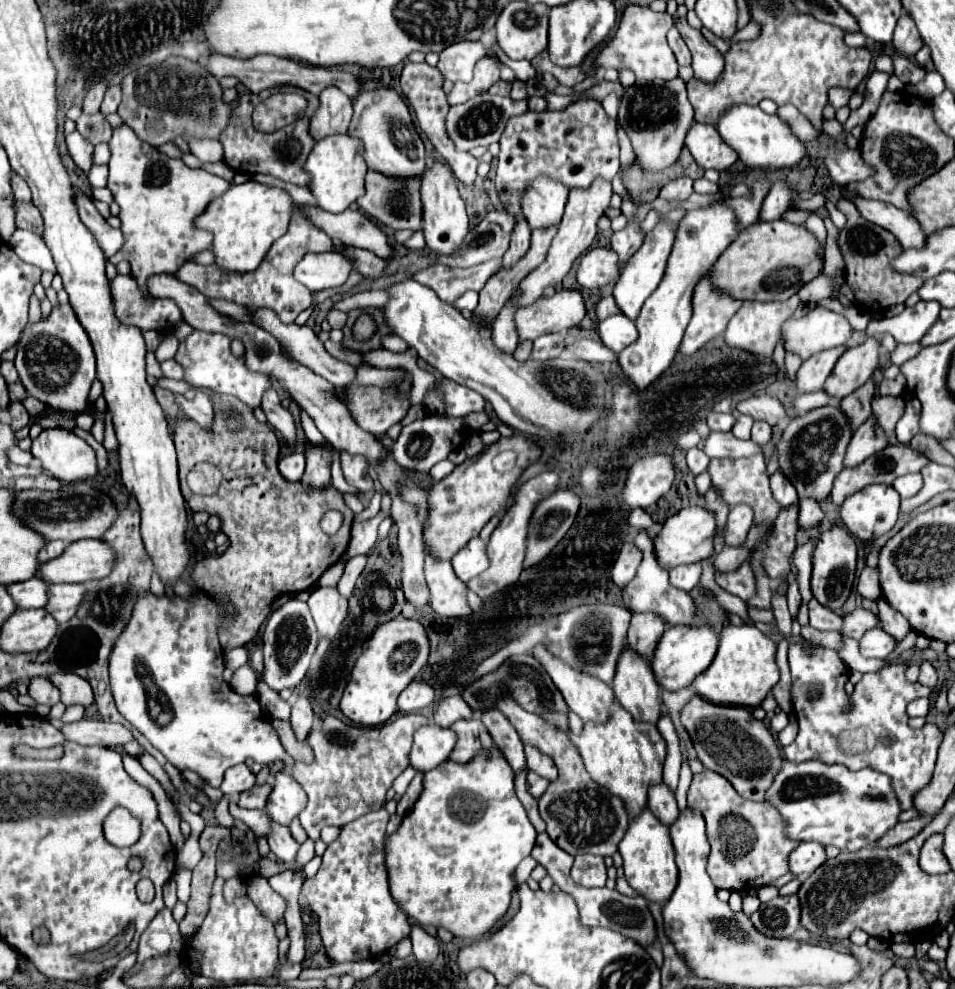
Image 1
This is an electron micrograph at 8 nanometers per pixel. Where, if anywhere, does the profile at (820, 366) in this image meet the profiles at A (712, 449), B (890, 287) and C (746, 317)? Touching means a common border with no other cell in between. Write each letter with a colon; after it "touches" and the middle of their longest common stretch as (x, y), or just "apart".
A: apart
B: apart
C: apart

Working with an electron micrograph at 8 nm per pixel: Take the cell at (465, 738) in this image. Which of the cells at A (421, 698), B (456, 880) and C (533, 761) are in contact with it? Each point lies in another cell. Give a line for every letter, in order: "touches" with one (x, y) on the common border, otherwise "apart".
A: apart
B: touches (468, 760)
C: apart

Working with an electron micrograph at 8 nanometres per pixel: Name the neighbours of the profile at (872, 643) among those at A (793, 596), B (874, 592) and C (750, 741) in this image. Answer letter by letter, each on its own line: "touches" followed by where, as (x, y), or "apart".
A: apart
B: apart
C: apart

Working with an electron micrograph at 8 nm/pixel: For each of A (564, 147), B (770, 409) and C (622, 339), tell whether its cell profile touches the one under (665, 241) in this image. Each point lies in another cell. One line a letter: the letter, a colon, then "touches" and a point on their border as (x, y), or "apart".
A: apart
B: apart
C: touches (627, 317)

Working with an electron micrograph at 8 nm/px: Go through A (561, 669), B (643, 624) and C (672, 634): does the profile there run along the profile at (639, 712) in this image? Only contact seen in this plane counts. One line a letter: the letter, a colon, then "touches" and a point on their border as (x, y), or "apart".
A: touches (613, 692)
B: touches (636, 652)
C: touches (653, 673)

